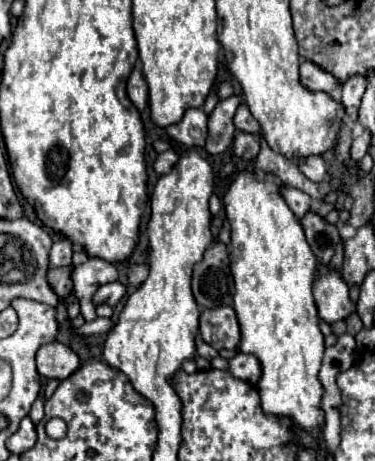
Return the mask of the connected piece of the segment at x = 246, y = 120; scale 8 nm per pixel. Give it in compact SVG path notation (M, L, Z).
M244 103L236 109L234 125L236 125L236 129L240 129L240 131L244 131L244 133L252 133L252 135L258 135L258 133L260 133L258 121L250 115L250 109L248 109Z

